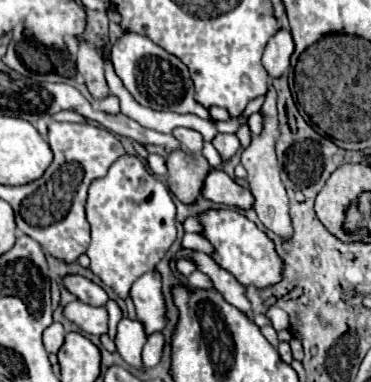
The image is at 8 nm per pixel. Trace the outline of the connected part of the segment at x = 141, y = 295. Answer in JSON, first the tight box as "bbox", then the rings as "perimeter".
{"bbox":[130,270,166,334],"perimeter":[[[156,270],[140,276],[132,284],[130,298],[136,306],[138,320],[142,320],[144,330],[148,334],[164,328],[166,310],[164,310],[164,298],[162,298],[162,290],[160,290],[160,274]]]}

